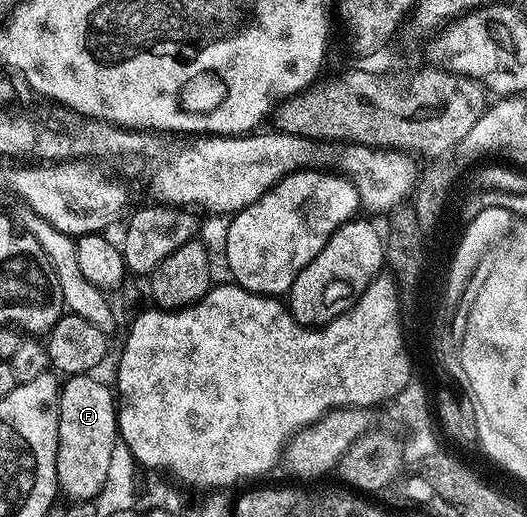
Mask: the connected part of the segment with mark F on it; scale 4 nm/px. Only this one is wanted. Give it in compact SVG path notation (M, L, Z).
M94 374L73 375L62 380L59 388L59 444L57 445L57 481L59 490L71 501L93 501L102 486L112 478L111 462L119 433L117 395Z

